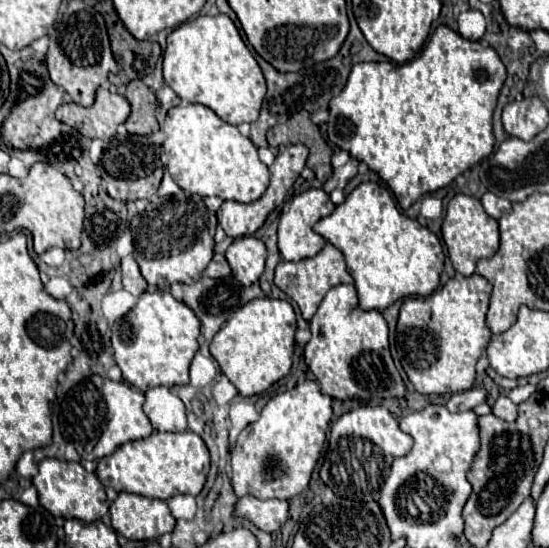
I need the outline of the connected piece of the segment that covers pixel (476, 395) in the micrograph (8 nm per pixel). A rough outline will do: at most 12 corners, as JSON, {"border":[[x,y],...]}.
{"border":[[469,388],[447,402],[451,412],[473,410],[487,400],[485,388]]}

